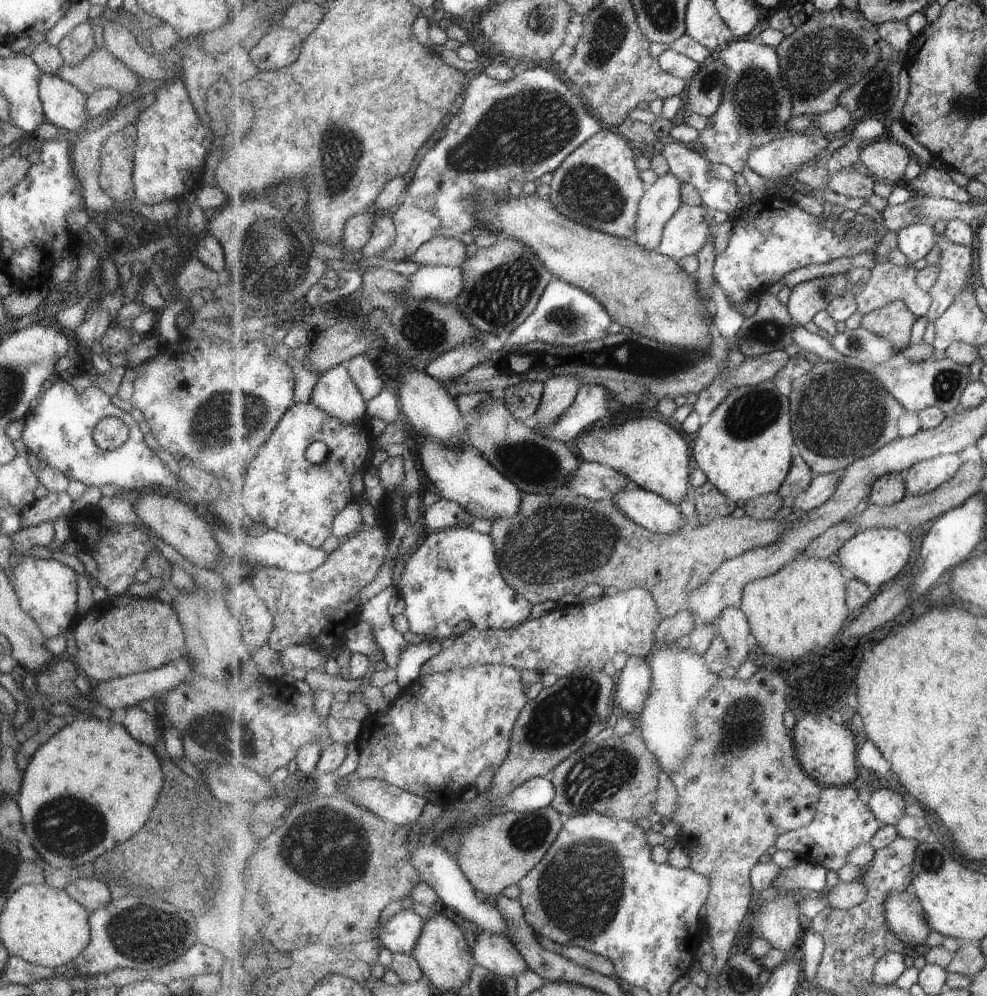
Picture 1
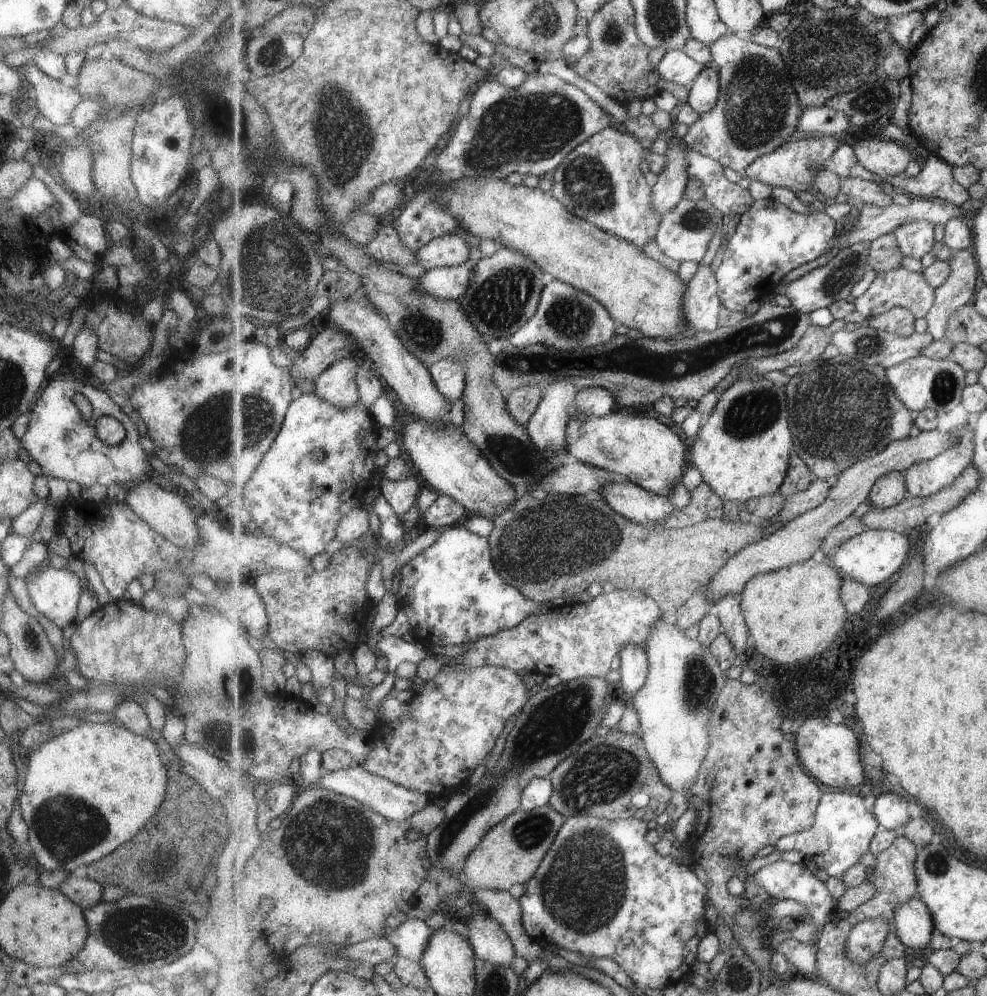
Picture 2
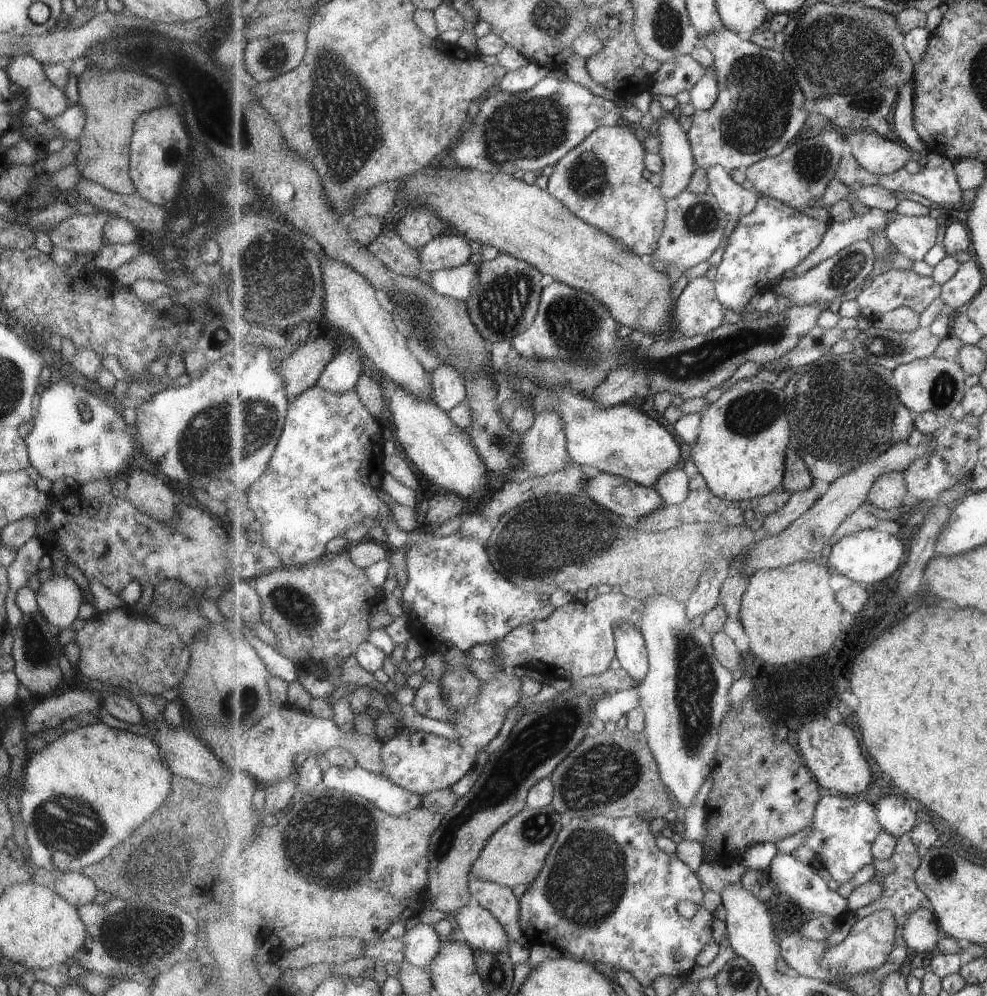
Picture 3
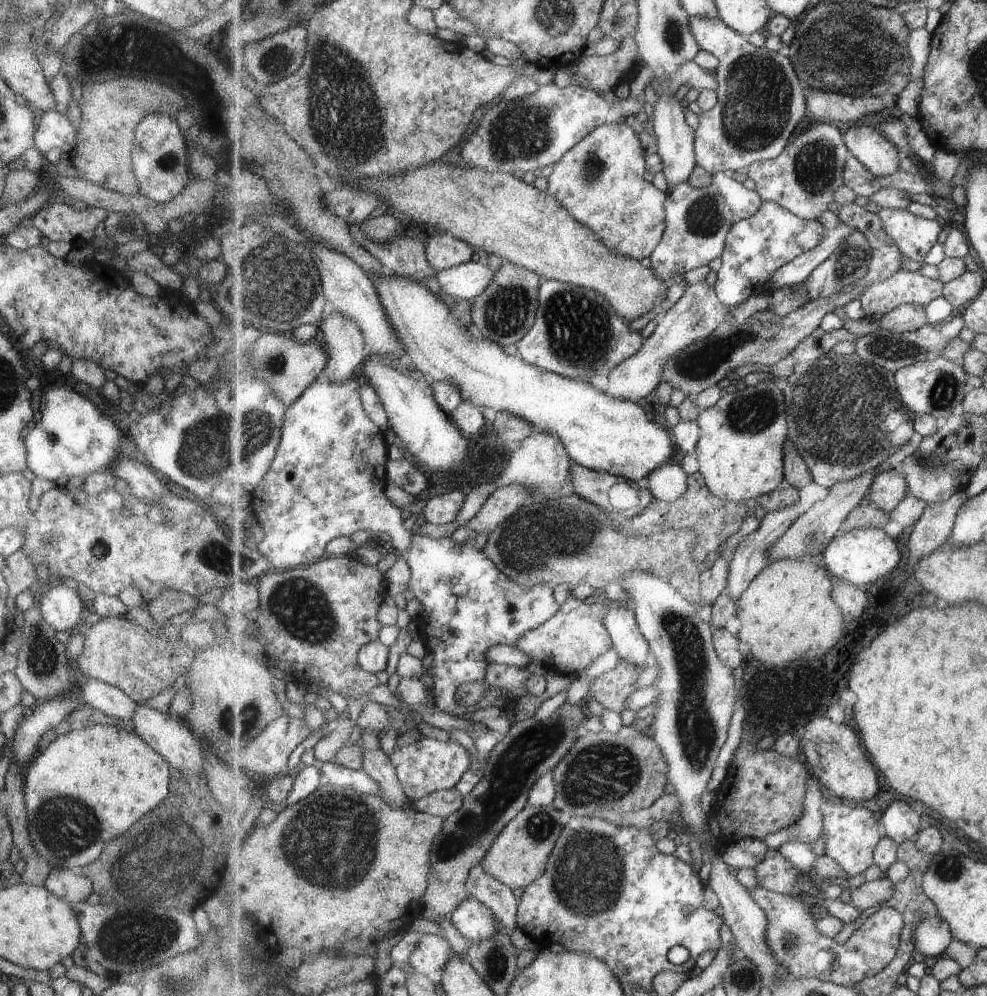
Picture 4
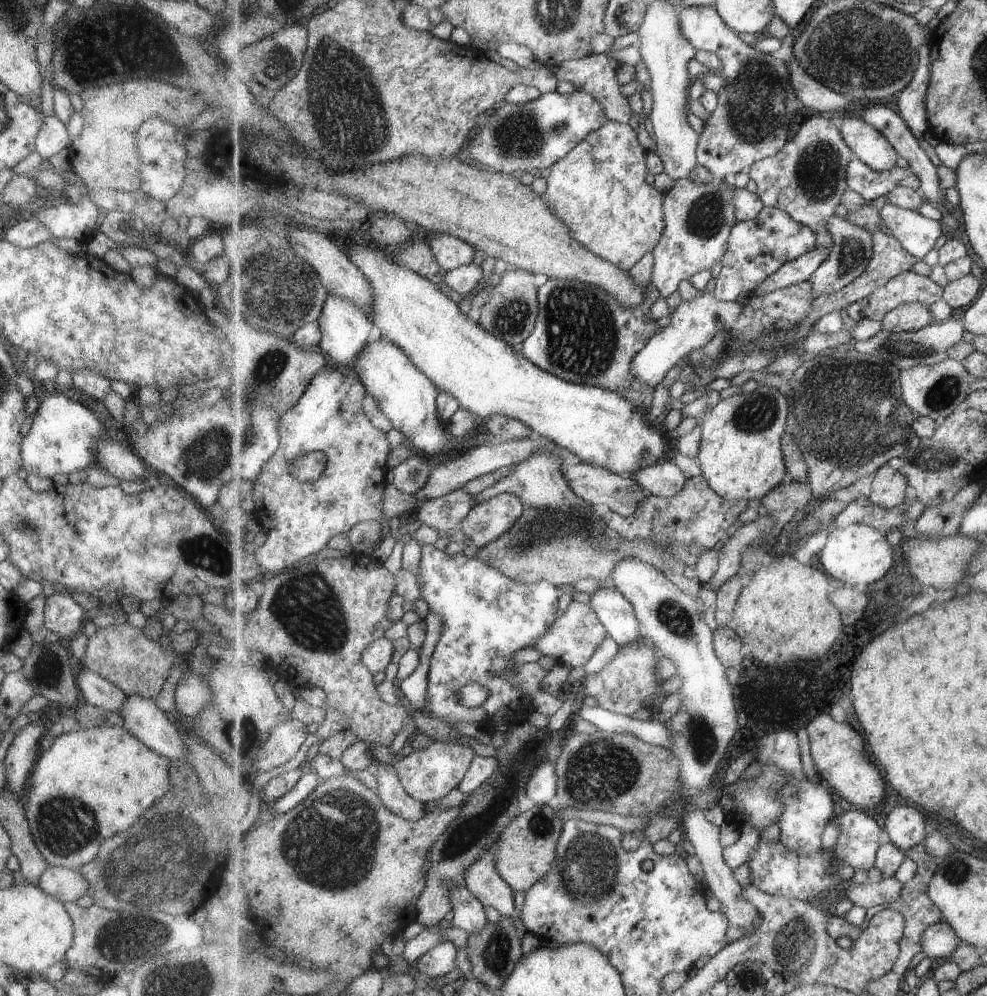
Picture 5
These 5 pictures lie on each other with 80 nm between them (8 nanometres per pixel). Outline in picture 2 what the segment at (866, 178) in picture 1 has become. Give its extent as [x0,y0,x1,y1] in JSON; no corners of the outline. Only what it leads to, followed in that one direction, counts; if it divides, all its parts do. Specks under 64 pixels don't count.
[842,178,893,207]

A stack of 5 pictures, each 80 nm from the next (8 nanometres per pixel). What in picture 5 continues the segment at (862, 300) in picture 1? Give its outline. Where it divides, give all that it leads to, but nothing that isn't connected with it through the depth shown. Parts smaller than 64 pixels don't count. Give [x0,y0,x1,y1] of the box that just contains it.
[862,270,943,321]

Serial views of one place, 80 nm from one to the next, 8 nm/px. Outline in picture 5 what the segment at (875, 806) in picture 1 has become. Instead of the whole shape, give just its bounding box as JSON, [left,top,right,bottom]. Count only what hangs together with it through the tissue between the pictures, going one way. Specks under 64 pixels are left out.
[885,806,931,851]

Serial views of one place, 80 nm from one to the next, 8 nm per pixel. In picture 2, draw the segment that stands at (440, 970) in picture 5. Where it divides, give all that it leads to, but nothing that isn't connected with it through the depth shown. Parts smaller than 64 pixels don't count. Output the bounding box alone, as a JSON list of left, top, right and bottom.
[387,919,434,962]

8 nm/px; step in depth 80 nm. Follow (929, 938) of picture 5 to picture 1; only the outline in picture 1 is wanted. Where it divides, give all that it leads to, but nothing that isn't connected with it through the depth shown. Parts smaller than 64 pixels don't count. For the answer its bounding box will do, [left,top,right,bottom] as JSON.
[885,890,933,946]

